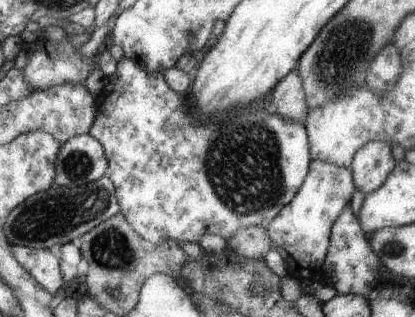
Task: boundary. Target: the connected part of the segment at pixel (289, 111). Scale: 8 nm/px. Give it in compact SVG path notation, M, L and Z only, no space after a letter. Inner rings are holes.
M297 69L291 71L291 74L288 74L274 88L274 91L271 91L266 106L274 115L297 121L306 126L308 106L303 90L303 81L301 81L301 75Z

